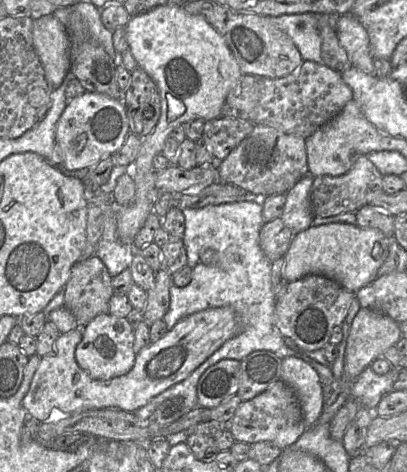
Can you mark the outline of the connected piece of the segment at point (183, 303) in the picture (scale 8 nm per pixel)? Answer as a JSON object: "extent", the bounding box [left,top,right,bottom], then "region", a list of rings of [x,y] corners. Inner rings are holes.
{"extent":[134,199,361,420],"region":[[[262,199],[208,205],[202,208],[182,210],[185,217],[185,232],[182,241],[187,251],[187,266],[192,268],[191,282],[184,287],[170,287],[170,306],[163,317],[170,330],[183,318],[216,307],[231,307],[239,317],[239,333],[227,340],[218,350],[198,366],[187,378],[169,387],[152,398],[145,406],[134,413],[142,420],[148,420],[164,401],[182,397],[187,405],[198,407],[197,383],[201,375],[212,365],[223,359],[235,359],[240,362],[250,353],[258,350],[272,351],[281,359],[295,356],[308,362],[319,374],[322,386],[333,388],[335,380],[343,380],[345,375],[345,354],[350,325],[361,309],[355,298],[342,323],[343,338],[338,344],[339,354],[333,365],[324,365],[313,356],[290,348],[274,323],[275,294],[271,278],[271,262],[265,256],[259,244],[260,230],[264,225]],[[212,248],[219,255],[216,266],[209,267],[200,263],[200,249]]]}

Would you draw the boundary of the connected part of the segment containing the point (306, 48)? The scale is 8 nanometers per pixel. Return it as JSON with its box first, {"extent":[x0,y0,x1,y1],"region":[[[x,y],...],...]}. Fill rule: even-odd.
{"extent":[270,12,339,61],"region":[[[314,12],[300,13],[294,15],[282,15],[270,17],[272,22],[282,31],[284,31],[294,42],[298,48],[303,61],[322,61],[321,57],[321,38],[320,38],[320,25],[324,21],[329,24],[333,24],[335,29],[335,21],[339,15],[324,15]]]}

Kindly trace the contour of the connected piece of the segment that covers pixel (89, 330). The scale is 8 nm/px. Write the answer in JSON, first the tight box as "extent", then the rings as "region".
{"extent":[75,313,137,380],"region":[[[110,313],[100,314],[82,329],[82,340],[75,351],[79,366],[92,378],[109,380],[127,374],[134,366],[137,352],[135,351],[134,330],[126,318]]]}

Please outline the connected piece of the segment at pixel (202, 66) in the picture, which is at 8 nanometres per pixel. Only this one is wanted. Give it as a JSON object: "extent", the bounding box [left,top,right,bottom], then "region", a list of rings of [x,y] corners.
{"extent":[116,5,243,245],"region":[[[182,5],[158,6],[133,15],[124,29],[128,50],[156,84],[161,103],[160,118],[154,131],[140,137],[141,147],[134,161],[135,199],[116,213],[118,237],[123,244],[132,245],[153,212],[158,194],[154,157],[161,154],[166,139],[178,125],[198,118],[207,122],[220,117],[226,97],[243,74],[223,37],[203,16],[187,13]]]}

